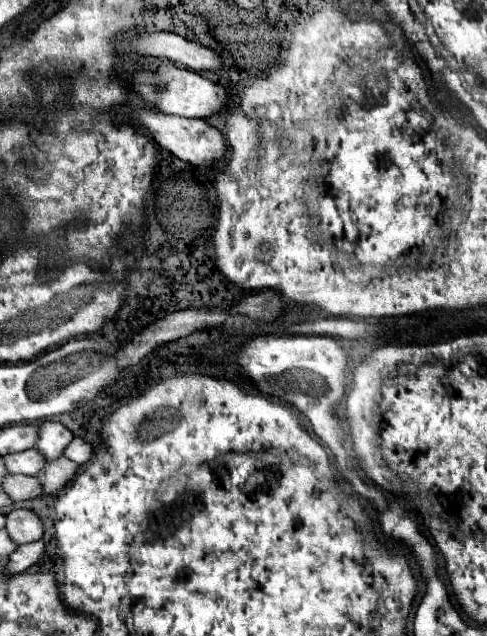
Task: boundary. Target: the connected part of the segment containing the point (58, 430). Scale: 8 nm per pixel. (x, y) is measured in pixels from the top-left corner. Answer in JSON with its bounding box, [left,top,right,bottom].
[36,422,72,460]

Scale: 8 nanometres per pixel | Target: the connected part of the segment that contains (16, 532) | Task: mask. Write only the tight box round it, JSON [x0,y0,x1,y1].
[6,510,44,544]

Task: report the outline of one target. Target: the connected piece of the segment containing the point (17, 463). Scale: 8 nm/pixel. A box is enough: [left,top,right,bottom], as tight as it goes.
[4,448,46,476]

